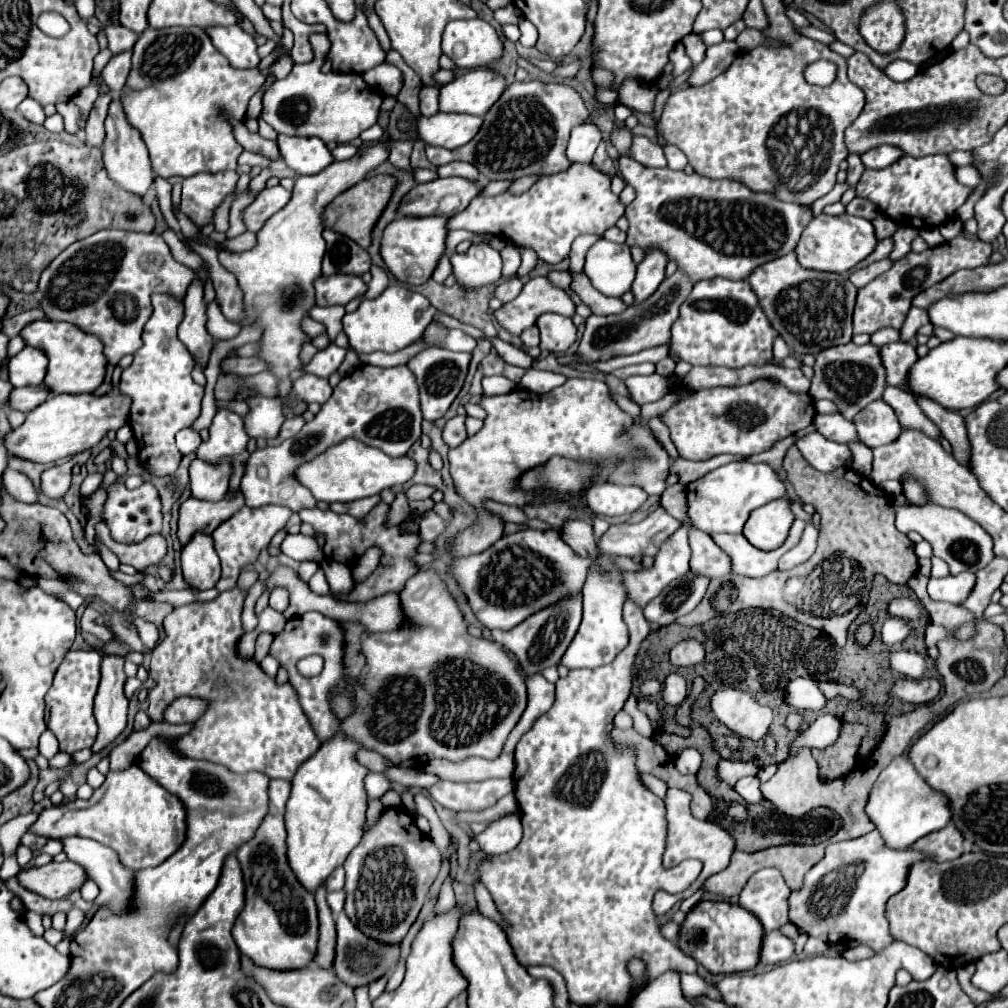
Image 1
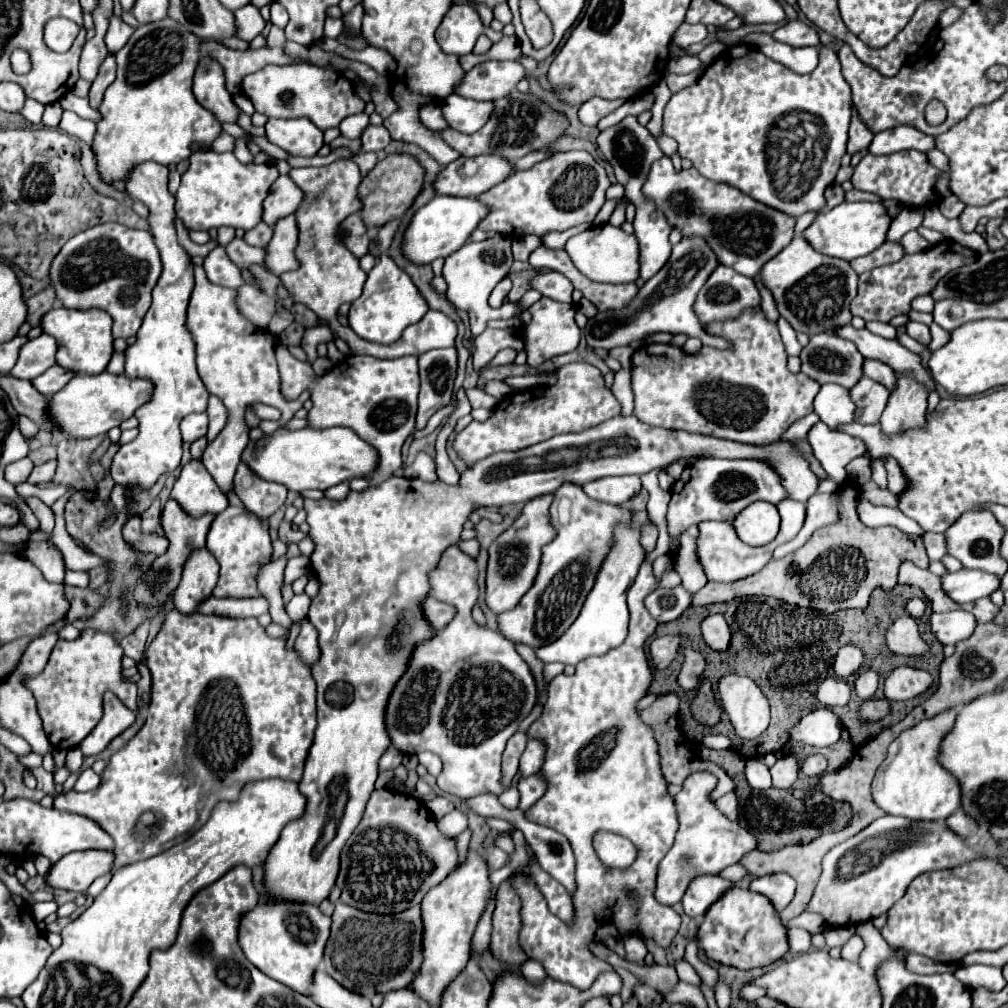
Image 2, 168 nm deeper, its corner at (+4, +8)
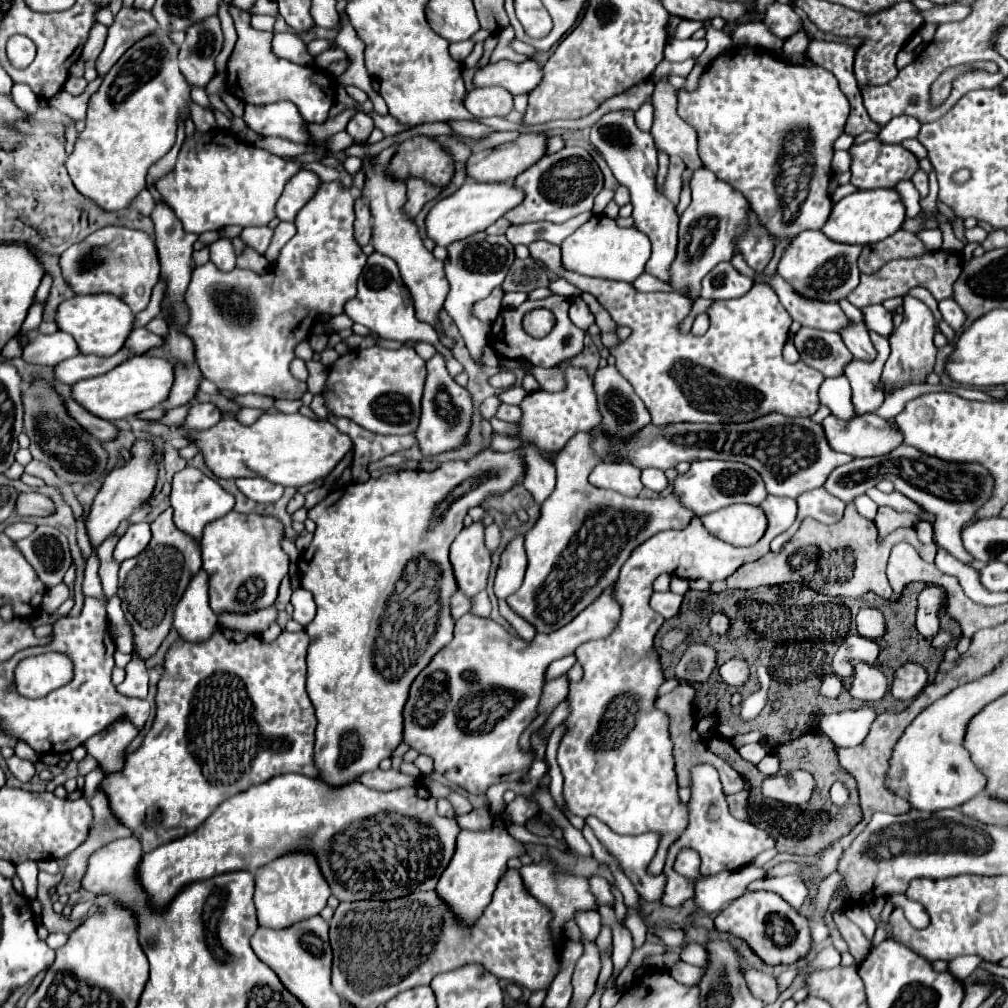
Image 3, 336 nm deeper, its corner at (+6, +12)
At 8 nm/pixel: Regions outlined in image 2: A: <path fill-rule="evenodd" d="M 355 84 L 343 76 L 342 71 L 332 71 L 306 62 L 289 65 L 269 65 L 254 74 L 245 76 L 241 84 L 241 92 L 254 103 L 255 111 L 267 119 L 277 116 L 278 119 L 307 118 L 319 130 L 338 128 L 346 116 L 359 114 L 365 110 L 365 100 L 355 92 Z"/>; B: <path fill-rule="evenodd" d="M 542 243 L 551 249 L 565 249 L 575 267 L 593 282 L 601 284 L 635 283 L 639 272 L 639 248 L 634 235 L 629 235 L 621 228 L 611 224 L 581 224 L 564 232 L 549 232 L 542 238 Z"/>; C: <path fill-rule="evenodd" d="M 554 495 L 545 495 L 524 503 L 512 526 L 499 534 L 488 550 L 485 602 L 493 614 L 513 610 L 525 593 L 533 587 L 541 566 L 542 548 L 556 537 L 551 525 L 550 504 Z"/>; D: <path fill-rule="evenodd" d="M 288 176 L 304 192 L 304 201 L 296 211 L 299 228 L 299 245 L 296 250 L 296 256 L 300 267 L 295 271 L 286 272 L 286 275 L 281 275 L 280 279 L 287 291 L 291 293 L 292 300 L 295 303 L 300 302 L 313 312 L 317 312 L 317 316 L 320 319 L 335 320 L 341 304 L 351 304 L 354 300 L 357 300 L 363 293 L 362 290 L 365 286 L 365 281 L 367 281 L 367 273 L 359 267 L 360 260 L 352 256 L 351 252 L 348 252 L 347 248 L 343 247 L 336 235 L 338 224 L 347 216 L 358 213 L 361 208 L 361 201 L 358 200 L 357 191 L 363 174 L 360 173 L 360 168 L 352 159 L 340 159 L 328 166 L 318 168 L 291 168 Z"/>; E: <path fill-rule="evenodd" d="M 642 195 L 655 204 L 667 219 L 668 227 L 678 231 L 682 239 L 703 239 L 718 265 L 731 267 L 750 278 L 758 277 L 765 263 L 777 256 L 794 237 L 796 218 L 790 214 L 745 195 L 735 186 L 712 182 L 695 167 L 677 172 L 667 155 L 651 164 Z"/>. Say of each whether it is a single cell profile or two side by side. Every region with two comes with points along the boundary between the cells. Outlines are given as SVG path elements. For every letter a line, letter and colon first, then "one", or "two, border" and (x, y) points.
A: one
B: two, border (591, 226), (573, 235), (564, 244), (564, 248)
C: one
D: one
E: one

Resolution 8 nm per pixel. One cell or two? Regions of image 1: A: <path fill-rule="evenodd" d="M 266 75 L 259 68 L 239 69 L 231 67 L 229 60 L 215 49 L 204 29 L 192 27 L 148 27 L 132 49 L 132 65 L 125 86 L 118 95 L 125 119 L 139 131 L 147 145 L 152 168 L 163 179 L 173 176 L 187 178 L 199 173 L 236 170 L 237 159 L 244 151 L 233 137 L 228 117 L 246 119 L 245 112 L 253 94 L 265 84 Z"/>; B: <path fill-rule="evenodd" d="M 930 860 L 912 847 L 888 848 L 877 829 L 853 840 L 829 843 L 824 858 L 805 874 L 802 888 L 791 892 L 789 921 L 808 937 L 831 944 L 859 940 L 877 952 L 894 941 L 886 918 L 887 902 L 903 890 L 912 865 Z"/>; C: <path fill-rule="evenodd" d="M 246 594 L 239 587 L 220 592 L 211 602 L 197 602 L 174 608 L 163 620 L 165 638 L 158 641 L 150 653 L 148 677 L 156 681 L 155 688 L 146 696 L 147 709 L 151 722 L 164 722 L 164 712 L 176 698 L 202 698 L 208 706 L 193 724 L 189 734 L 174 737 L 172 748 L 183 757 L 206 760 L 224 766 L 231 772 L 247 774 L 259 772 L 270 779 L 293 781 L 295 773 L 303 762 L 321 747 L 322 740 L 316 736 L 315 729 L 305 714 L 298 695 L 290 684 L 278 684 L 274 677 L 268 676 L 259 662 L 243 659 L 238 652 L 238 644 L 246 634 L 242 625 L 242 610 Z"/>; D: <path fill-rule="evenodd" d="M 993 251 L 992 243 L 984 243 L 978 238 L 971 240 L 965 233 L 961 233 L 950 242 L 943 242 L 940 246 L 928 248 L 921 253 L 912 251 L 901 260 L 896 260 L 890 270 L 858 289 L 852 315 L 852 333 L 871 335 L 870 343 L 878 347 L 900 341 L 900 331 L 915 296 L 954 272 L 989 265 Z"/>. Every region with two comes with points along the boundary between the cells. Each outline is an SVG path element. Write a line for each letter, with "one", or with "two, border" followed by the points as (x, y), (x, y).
A: one
B: one
C: one
D: two, border (899, 331), (895, 327), (882, 327), (869, 334)

